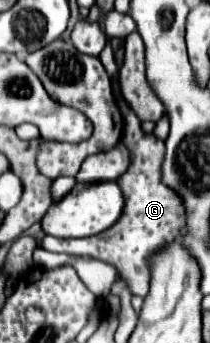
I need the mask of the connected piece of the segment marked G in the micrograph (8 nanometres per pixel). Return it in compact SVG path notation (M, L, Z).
M119 97L117 101L119 111L123 115L123 143L131 147L133 161L131 169L117 179L123 195L127 197L127 209L119 219L119 225L95 235L78 239L61 239L45 235L43 249L53 253L75 253L79 257L91 257L99 261L111 261L117 267L119 277L127 281L133 295L145 297L149 293L151 281L151 261L149 257L155 255L165 245L173 243L179 237L179 229L183 227L183 207L175 201L175 193L159 183L159 161L163 161L163 141L155 135L147 135L141 131L141 121L133 113L133 109Z

